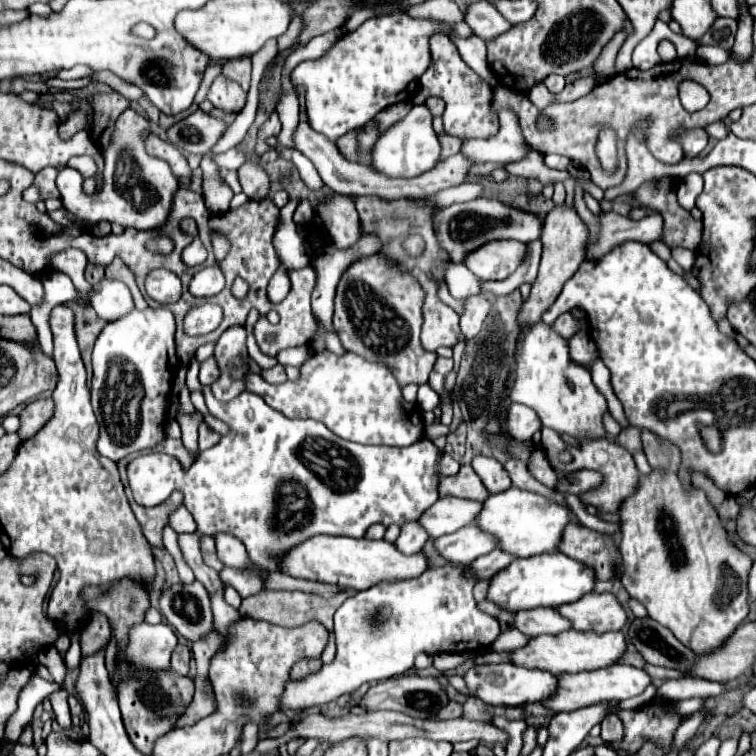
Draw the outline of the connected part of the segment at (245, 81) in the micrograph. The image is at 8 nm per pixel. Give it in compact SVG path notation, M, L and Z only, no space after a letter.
M246 57L246 59L232 59L232 61L228 61L228 63L224 65L222 73L224 73L226 77L232 77L236 83L240 83L240 87L242 87L244 91L250 89L252 63L250 63L248 57Z

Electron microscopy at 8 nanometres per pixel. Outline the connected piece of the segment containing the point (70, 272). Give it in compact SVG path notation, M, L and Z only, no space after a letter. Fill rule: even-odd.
M64 249L62 253L52 253L50 255L50 267L66 273L76 289L90 289L90 283L84 279L84 269L86 269L86 255L80 249Z

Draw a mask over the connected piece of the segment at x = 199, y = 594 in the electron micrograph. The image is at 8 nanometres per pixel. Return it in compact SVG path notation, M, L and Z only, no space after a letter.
M196 579L188 585L172 585L160 597L160 609L168 623L190 643L216 631L206 587Z

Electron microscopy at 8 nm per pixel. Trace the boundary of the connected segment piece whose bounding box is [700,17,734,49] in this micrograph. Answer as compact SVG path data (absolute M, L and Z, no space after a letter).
M718 17L718 21L712 25L710 33L706 33L706 37L702 37L700 43L730 49L734 43L734 37L728 37L728 17Z

